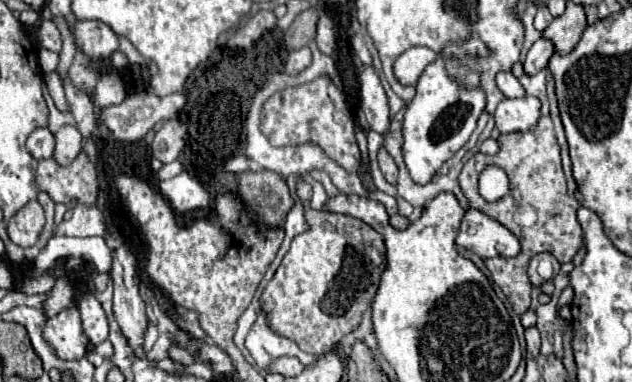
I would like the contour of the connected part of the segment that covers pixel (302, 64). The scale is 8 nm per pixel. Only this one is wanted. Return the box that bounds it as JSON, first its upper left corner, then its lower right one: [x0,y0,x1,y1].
[285,48,311,76]

